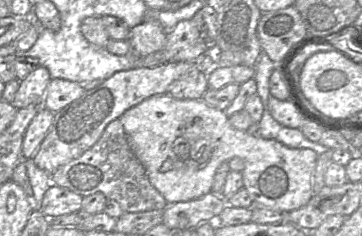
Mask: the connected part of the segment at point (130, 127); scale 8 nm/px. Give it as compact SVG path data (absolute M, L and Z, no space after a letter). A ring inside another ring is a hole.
M164 93L164 94L157 94L157 95L151 96L145 99L144 101L142 101L141 103L139 103L138 105L128 109L120 117L120 120L123 124L123 128L124 128L127 140L129 142L129 145L133 153L135 154L137 159L141 162L141 164L144 166L151 184L163 195L168 205L178 203L178 202L198 199L208 194L209 192L212 192L214 176L216 174L218 167L222 163L228 162L234 157L242 158L245 161L245 168L242 172L243 184L244 184L244 188L248 191L248 193L254 199L255 206L266 207L268 209L276 210L282 213L288 213L288 212L297 210L307 205L308 202L314 196L313 176L314 176L314 171L317 165L319 155L311 149L289 148L279 141L272 140L272 139L265 139L265 138L260 137L259 135L250 135L241 130L237 130L230 125L229 117L226 115L224 111L225 110L219 110L219 109L213 108L212 106L208 105L203 99L181 99L179 100L179 99L172 97L168 93Z

